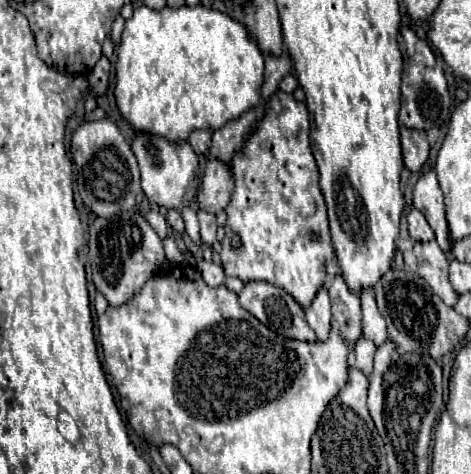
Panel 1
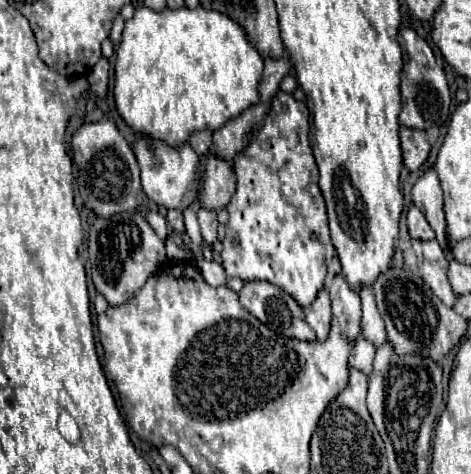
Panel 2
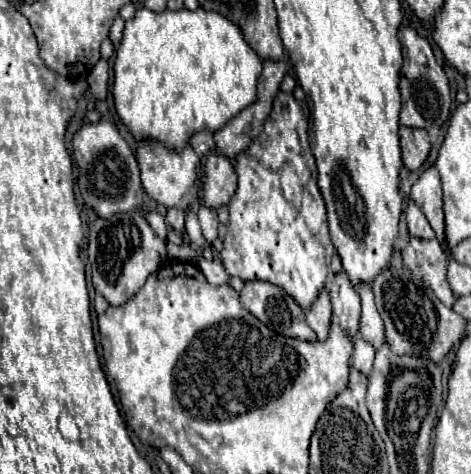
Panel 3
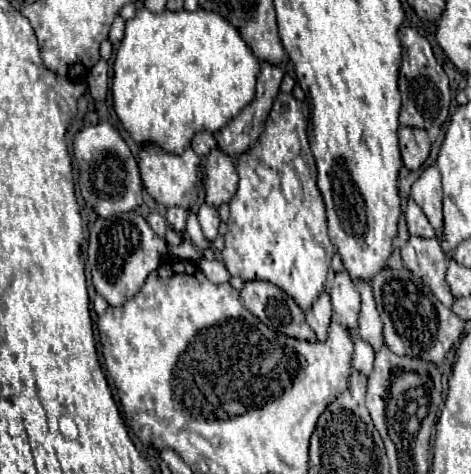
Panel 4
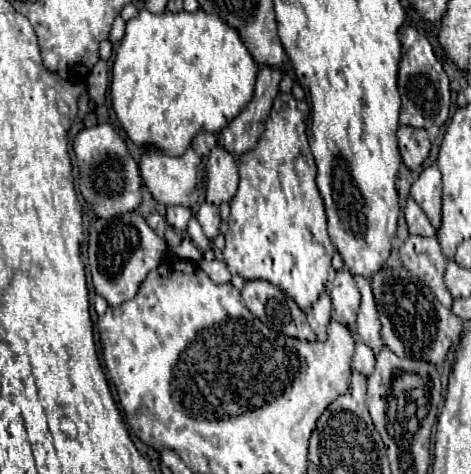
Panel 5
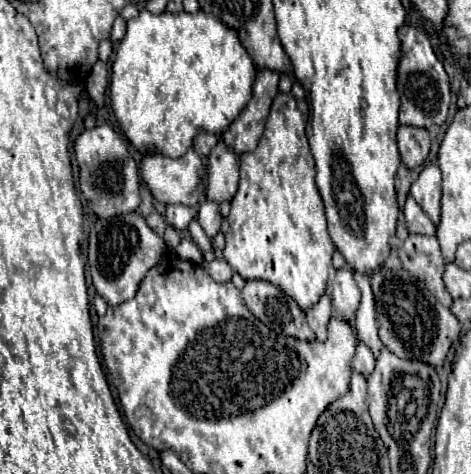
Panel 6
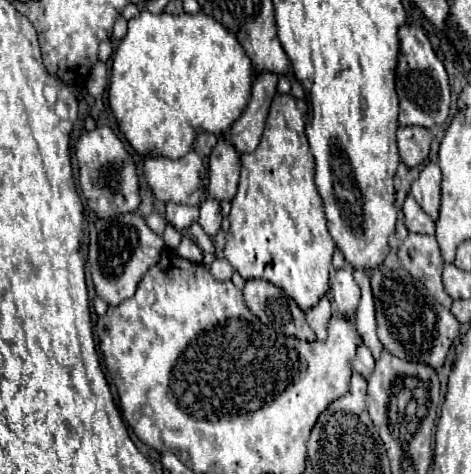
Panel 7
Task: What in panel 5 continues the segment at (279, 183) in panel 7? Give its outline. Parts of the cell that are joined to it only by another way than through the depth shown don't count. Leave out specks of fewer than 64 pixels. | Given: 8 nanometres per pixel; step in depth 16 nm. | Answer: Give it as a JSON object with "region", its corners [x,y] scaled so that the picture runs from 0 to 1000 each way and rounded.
{"region":[[[603,194],[582,207],[582,224],[565,253],[565,274],[544,312],[505,333],[510,392],[488,426],[488,489],[480,489],[480,523],[471,532],[493,578],[514,582],[518,591],[569,591],[586,599],[611,624],[620,624],[641,654],[654,654],[692,612],[705,536],[713,532],[692,485],[688,426],[671,397],[671,346],[650,291],[650,257],[654,219],[645,211],[620,207],[620,198],[603,203]]]}

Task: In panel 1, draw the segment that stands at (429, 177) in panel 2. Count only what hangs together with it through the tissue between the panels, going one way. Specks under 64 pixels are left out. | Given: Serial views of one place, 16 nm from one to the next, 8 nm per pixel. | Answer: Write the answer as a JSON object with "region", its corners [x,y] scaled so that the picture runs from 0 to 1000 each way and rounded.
{"region":[[[904,363],[875,401],[879,435],[904,456],[909,473],[917,477],[926,506],[943,532],[955,532],[955,502],[951,502],[951,468],[943,456],[943,422],[934,405],[934,388],[926,363]]]}

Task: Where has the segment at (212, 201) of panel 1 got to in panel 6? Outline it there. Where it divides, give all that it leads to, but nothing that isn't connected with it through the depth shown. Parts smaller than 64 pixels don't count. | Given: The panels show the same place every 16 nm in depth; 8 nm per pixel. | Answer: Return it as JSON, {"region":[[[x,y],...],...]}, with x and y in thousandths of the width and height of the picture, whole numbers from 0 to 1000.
{"region":[[[463,295],[442,329],[442,422],[493,422],[505,397],[505,329]]]}

